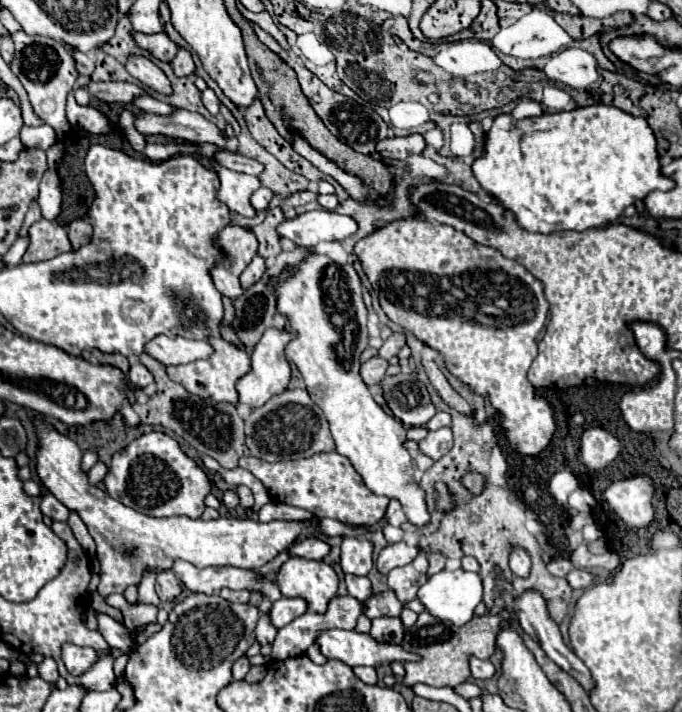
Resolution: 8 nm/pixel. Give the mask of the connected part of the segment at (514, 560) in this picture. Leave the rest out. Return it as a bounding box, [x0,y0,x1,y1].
[510,546,530,576]

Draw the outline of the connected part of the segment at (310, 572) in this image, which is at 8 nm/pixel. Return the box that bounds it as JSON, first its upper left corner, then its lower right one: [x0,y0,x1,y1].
[276,556,338,614]

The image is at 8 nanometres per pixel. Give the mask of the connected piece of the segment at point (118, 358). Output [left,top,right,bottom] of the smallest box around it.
[92,350,128,374]

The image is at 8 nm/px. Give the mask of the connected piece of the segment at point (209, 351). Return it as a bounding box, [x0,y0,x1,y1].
[146,336,214,366]

